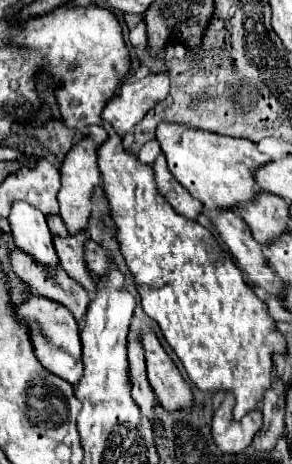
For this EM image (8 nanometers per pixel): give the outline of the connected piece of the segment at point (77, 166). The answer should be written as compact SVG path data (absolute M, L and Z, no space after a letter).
M90 126L88 128L88 134L78 142L74 144L64 162L62 162L62 168L60 168L60 178L62 178L62 188L58 192L58 202L60 202L60 216L68 228L70 234L82 230L86 224L88 224L88 218L90 218L90 196L92 196L92 190L96 188L98 180L100 180L100 170L98 170L98 146L108 138L108 132L104 130L104 126Z

